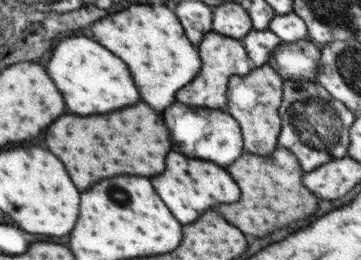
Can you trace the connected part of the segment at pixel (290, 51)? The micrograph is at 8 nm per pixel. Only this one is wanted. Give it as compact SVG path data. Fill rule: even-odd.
M310 39L294 42L289 45L287 42L279 44L271 54L269 65L280 73L284 80L293 81L316 81L319 67L321 47Z

